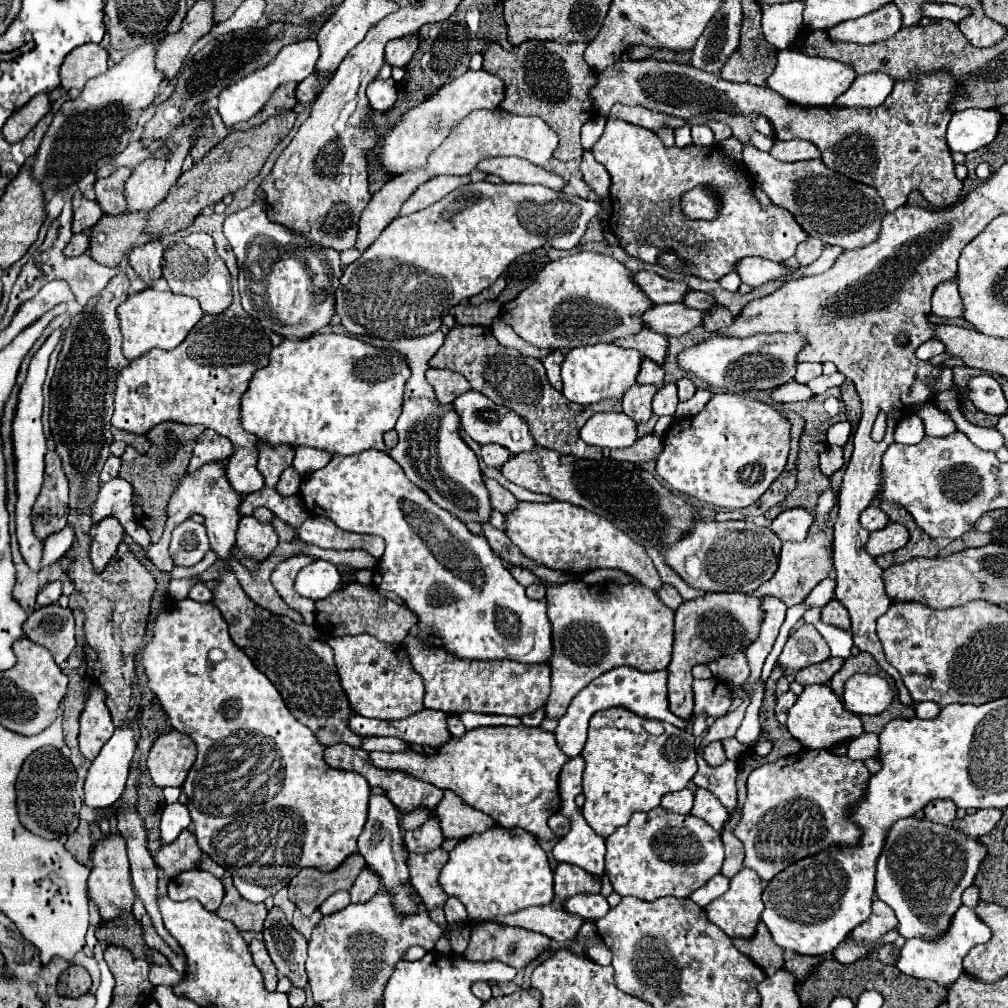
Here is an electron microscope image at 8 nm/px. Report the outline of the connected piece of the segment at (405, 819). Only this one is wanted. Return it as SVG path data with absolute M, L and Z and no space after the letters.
M420 807L420 809L414 809L414 811L410 811L410 813L402 813L400 825L402 825L404 831L412 831L412 829L418 829L420 825L424 825L424 821L428 821L432 815L434 815L434 813L432 813L430 809Z

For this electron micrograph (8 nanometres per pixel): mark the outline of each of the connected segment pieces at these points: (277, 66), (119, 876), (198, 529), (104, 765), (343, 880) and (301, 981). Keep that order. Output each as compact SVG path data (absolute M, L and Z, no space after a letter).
M310 37L310 39L306 39L306 41L292 43L292 45L284 47L284 49L280 51L280 55L278 55L270 65L266 65L264 69L260 69L260 71L256 71L256 73L250 73L248 77L244 77L244 79L232 83L228 89L224 89L224 91L220 93L220 103L218 103L218 113L222 115L224 125L226 125L228 129L232 129L236 123L254 117L254 115L266 105L266 101L270 99L272 91L274 91L278 85L282 85L282 83L286 83L286 81L296 81L296 83L304 81L304 79L314 71L318 57L320 57L318 43L316 43L314 37Z
M114 833L108 835L102 843L96 843L92 851L92 873L88 877L88 899L98 907L102 921L112 921L122 913L130 913L134 905L134 887L130 881L130 863L126 855L124 839Z
M186 519L172 531L170 553L176 565L192 567L200 563L208 551L210 551L208 535L202 523L194 523L192 519Z
M138 721L122 723L120 729L116 727L114 735L104 743L104 747L100 749L98 757L92 761L92 767L88 771L88 777L84 783L84 803L88 807L92 807L92 809L110 807L122 797L122 793L126 789L130 767L132 767L132 759L136 753L136 745L138 745Z
M352 853L334 871L304 867L288 883L290 901L294 901L304 915L312 915L312 911L318 909L324 903L324 899L328 899L332 893L340 889L350 889L352 881L358 877L364 865L364 857L360 853Z
M272 907L268 911L262 935L264 935L264 945L278 969L278 975L288 977L294 987L304 987L308 983L304 971L308 941L288 923L280 907Z

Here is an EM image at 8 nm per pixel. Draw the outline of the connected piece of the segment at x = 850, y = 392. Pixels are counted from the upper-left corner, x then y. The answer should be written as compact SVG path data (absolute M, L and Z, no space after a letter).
M846 379L840 389L842 389L844 407L846 407L846 417L852 423L852 431L856 431L858 421L860 421L860 399L858 399L858 393L856 393L854 383L850 379Z

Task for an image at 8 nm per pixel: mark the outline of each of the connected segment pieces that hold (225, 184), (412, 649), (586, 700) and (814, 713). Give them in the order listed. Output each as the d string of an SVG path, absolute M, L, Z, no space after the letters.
M288 111L280 117L268 119L266 123L262 123L260 127L254 127L250 131L232 131L224 141L220 141L216 147L212 147L198 163L194 163L190 171L182 173L182 177L170 189L168 197L160 205L156 205L156 209L144 211L144 213L124 213L124 215L116 215L116 217L104 215L92 227L92 235L90 235L92 257L102 265L118 267L122 261L128 259L128 255L134 247L140 247L146 241L154 241L154 239L162 241L164 237L190 227L190 223L200 215L202 209L216 205L228 193L236 193L238 189L242 189L250 179L254 179L260 173L268 155L292 129L294 119L296 119L296 113Z
M408 635L404 647L410 655L412 667L422 675L426 695L424 707L440 709L448 715L462 711L514 715L522 717L544 707L550 695L550 667L548 665L524 665L518 661L458 661L444 649L420 643L414 635Z
M616 667L610 669L606 673L602 673L596 681L592 681L590 685L586 685L570 703L566 717L562 717L558 721L558 727L554 731L558 747L564 749L564 753L568 753L568 757L576 757L580 755L584 743L586 743L586 729L588 729L588 721L590 717L600 711L600 709L610 709L610 707L628 707L630 711L648 717L648 719L658 719L658 721L666 721L672 723L680 729L688 727L690 721L684 721L680 717L676 717L670 707L668 707L668 691L666 691L666 679L668 673L666 671L654 671L654 673L642 673L638 669L632 667Z
M828 683L824 685L808 685L798 695L796 703L788 711L786 727L794 739L798 739L806 749L832 749L840 743L852 741L860 735L864 735L862 721L856 713L850 713L842 701L836 697L836 693L830 689Z

